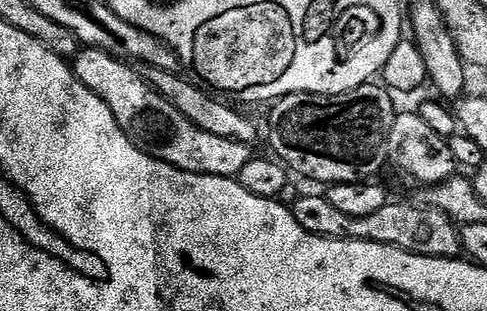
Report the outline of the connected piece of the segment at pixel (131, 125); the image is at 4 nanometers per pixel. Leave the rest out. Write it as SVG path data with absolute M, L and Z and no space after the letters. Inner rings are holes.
M84 47L76 54L71 66L79 81L94 91L94 95L98 95L106 107L110 107L118 127L122 127L124 134L144 153L187 173L233 179L239 178L242 167L250 163L254 155L252 145L234 139L222 139L219 135L210 135L210 131L194 127L194 123L190 123L190 119L186 119L178 107L151 89L129 62L111 57L101 49Z

